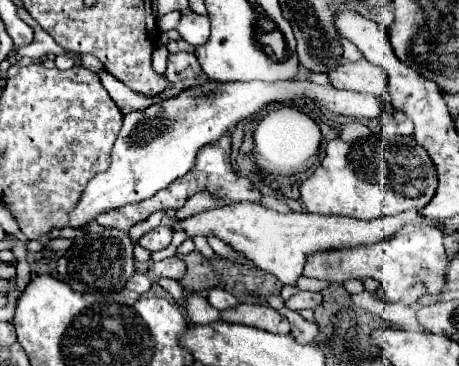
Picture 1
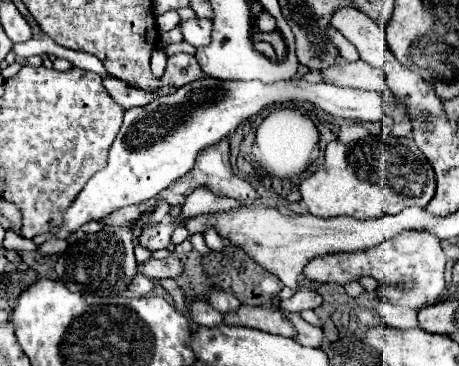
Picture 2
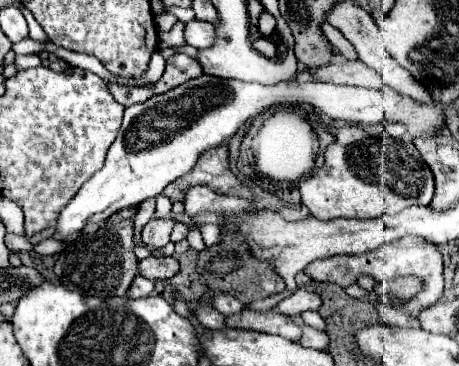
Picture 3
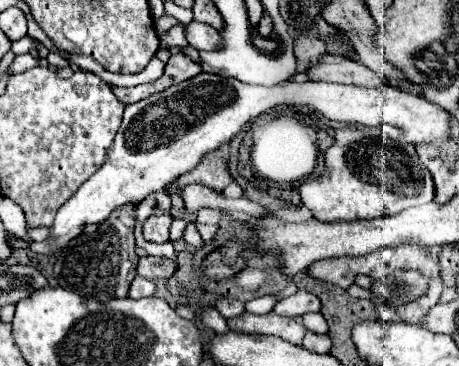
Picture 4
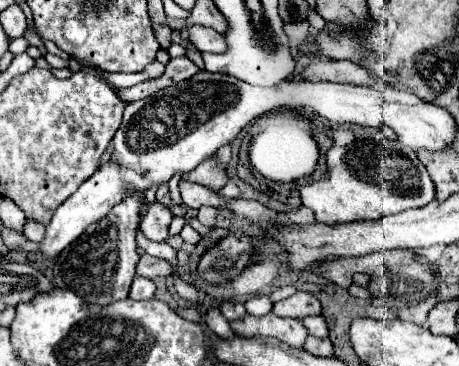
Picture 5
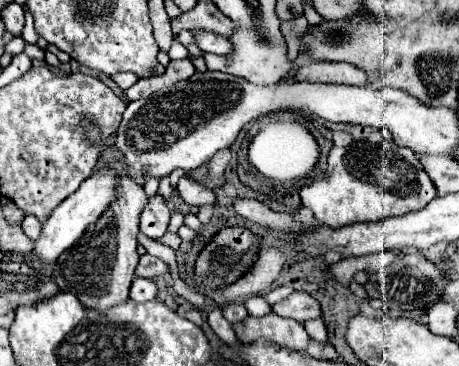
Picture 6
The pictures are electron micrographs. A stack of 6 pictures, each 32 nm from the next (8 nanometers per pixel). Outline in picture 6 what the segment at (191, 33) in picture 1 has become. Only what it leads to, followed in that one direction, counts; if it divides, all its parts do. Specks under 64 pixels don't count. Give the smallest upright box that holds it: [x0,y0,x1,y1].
[192,32,232,54]

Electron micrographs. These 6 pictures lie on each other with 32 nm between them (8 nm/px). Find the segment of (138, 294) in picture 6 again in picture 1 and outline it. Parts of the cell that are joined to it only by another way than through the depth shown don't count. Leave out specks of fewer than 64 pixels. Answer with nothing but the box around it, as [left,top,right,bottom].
[126,272,152,294]

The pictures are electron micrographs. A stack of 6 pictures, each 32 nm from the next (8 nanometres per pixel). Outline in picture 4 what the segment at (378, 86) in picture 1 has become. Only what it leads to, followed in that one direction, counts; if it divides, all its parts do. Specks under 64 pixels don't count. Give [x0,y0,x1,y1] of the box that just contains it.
[308,58,382,88]

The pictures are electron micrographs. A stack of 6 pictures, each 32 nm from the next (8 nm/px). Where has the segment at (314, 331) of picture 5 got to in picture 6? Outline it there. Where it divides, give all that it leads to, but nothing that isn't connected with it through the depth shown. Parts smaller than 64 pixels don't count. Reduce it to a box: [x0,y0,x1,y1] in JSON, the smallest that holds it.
[304,318,328,342]

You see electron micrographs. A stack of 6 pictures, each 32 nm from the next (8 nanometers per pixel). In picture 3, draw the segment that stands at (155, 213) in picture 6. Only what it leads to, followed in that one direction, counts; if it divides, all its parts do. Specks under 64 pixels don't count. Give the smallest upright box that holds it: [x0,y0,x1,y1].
[142,218,174,248]

